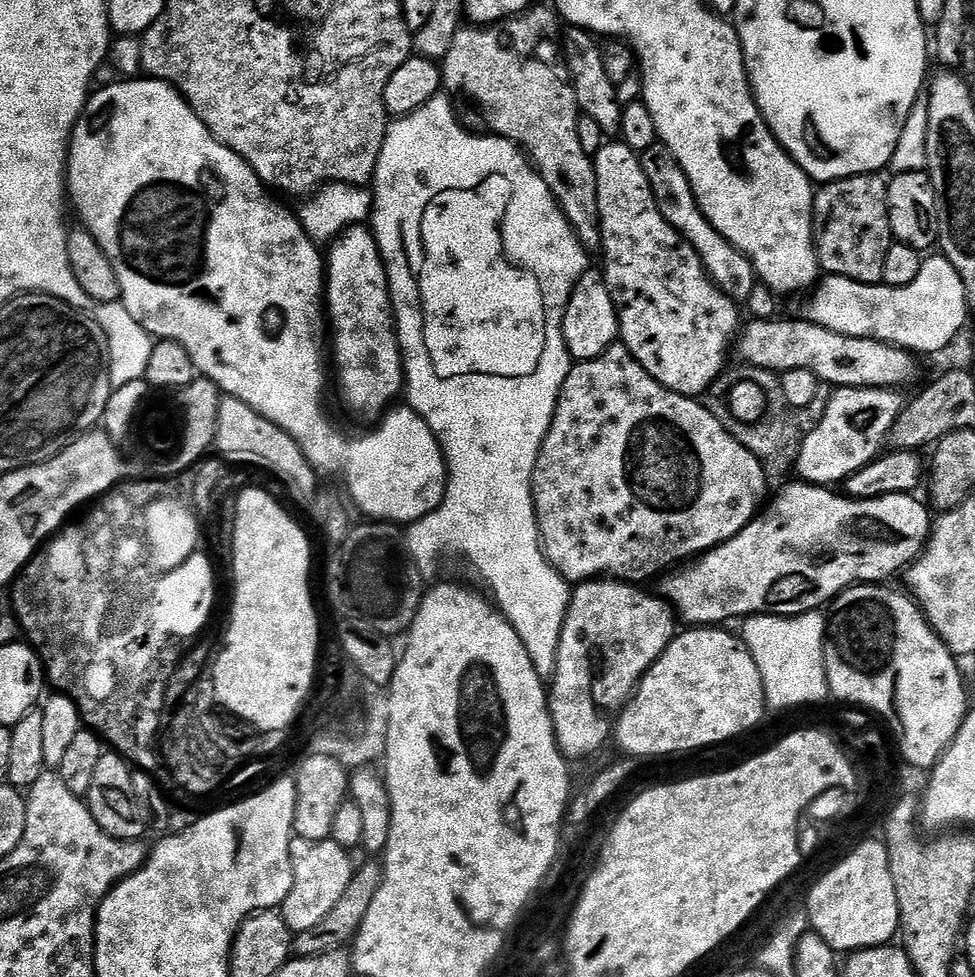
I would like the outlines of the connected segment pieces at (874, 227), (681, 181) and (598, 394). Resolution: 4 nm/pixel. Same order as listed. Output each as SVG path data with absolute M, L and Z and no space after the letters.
M880 174L851 176L830 180L815 193L812 202L812 239L816 242L816 257L821 269L829 276L845 276L863 284L882 281L882 265L886 263L886 250L894 242L890 214L888 213L888 186Z
M658 142L642 154L642 159L646 178L650 182L654 198L658 202L658 210L664 215L666 222L670 222L670 226L674 226L674 230L687 244L694 246L698 258L702 258L702 266L708 271L710 279L731 300L747 302L751 291L758 282L754 266L734 245L726 242L726 238L722 238L722 234L718 234L718 230L714 230L714 226L698 206L696 196L692 193L692 187L678 158L674 158L674 154L670 154L668 147Z
M617 342L598 358L573 363L572 369L568 372L556 403L554 418L550 422L550 430L542 442L538 462L534 466L532 497L536 507L536 521L540 527L540 542L544 545L546 558L569 585L575 586L586 580L604 577L625 582L644 582L640 580L648 580L656 575L659 577L665 570L689 558L699 557L738 535L761 511L766 500L764 487L768 483L770 480L765 473L764 465L760 463L759 456L754 455L749 448L734 439L732 434L724 429L722 422L718 422L718 418L714 418L714 414L710 414L710 410L706 410L699 399L672 392L659 384L639 364L634 354L630 354L630 350L624 347L623 343Z

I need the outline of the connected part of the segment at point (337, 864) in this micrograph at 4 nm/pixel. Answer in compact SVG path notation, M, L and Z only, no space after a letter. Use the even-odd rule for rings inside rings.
M296 836L290 842L290 862L292 863L292 885L290 894L286 894L282 905L282 915L286 926L292 933L299 934L306 930L314 930L338 906L342 894L346 894L346 886L352 881L352 868L349 849L338 846L331 838L310 842L306 838Z

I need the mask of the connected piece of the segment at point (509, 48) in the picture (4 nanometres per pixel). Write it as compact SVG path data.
M533 6L499 26L461 26L454 36L454 46L450 46L450 54L442 61L442 80L445 85L457 84L480 107L485 122L495 135L511 140L527 153L580 243L588 250L599 249L602 241L596 166L593 157L582 150L582 142L578 142L578 122L582 113L576 105L572 81L552 69L552 59L558 56L558 44L548 37L548 28L555 26L558 16L551 7L548 8Z

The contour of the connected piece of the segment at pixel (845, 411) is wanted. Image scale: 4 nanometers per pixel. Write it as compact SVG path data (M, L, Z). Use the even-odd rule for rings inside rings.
M836 388L828 400L826 410L818 417L817 428L803 433L800 453L796 459L795 475L803 483L821 486L840 486L844 481L881 455L886 441L891 437L892 427L904 408L905 397L899 396L896 388Z

